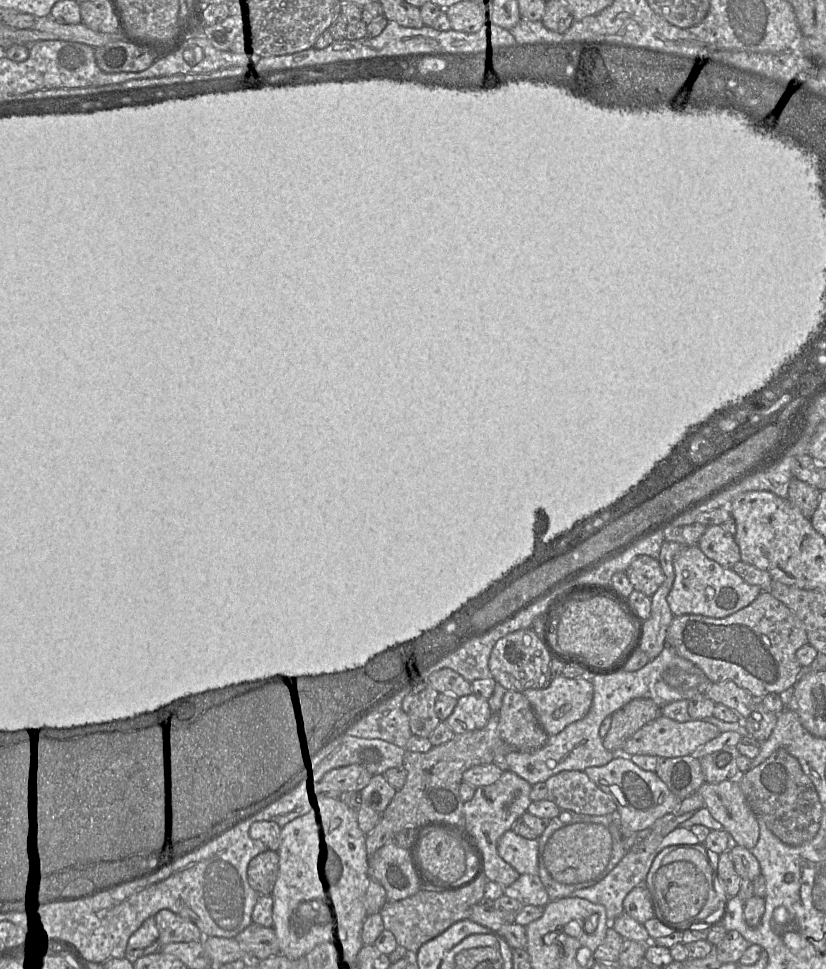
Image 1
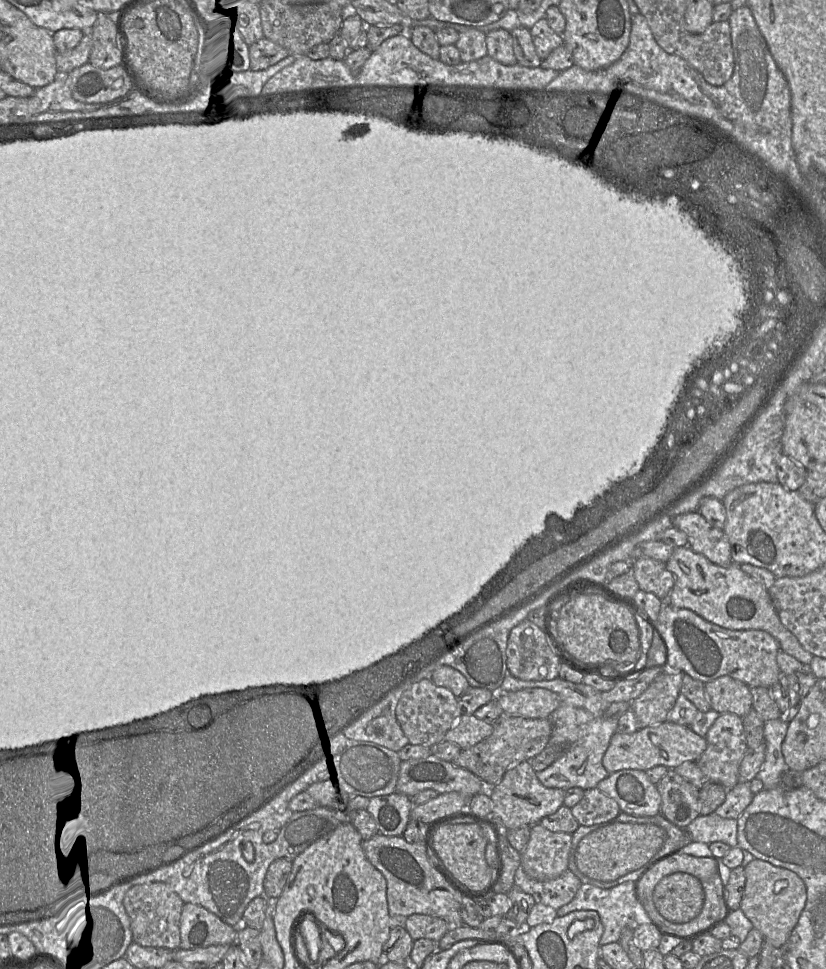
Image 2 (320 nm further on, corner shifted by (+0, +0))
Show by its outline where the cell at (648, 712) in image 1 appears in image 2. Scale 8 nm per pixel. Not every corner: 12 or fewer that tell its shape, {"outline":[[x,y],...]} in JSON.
{"outline":[[665,666],[631,702],[638,729],[667,721],[683,674]]}

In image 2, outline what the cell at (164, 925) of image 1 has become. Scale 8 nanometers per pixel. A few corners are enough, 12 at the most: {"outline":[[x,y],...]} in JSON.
{"outline":[[183,906],[180,948],[234,945],[238,928],[208,910]]}

